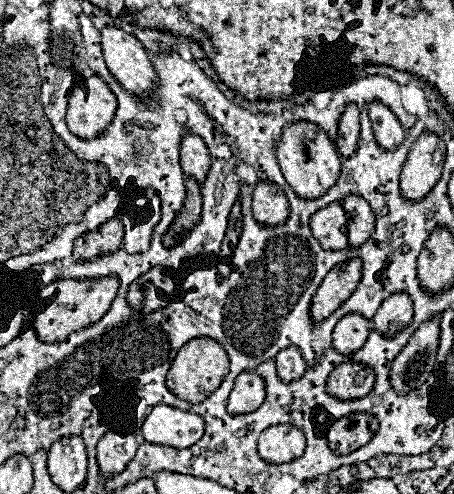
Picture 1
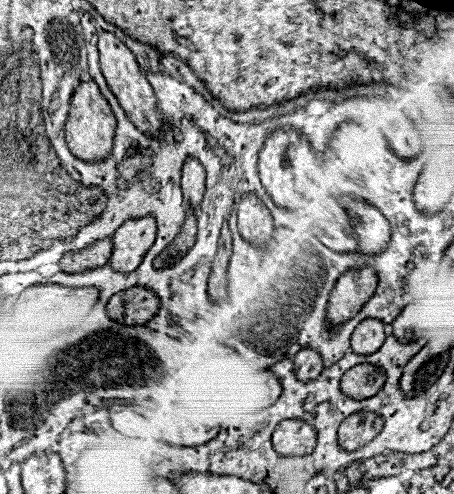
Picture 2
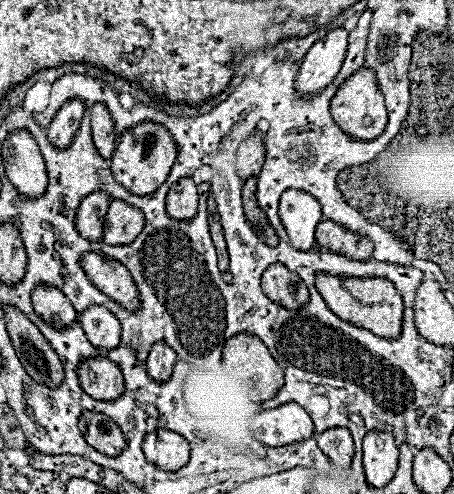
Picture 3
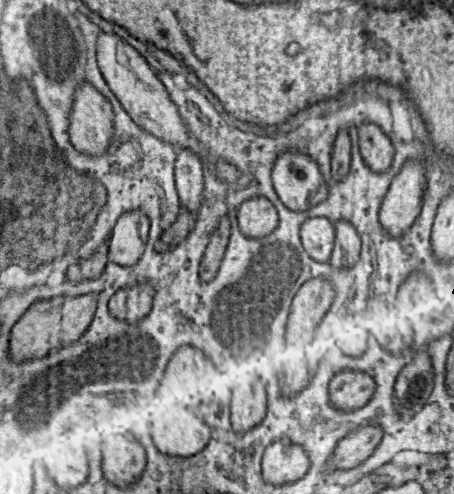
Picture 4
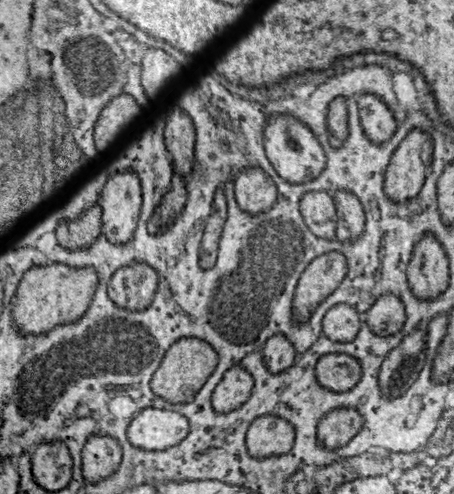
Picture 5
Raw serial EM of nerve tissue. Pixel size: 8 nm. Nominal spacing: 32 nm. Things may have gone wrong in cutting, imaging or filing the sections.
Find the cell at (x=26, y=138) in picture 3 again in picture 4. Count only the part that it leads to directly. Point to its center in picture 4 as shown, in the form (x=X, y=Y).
(x=401, y=208)

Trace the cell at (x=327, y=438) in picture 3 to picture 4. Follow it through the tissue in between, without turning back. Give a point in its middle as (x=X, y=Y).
(x=124, y=459)

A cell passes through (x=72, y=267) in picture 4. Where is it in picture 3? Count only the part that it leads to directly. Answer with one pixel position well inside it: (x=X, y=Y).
(x=331, y=235)

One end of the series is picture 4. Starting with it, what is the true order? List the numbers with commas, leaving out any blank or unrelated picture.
4, 5, 2, 1, 3

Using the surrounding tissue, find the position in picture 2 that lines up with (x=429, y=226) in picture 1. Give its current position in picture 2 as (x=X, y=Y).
(x=448, y=233)

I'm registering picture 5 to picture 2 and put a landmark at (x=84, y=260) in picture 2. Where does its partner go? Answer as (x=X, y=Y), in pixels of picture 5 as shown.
(x=79, y=226)

